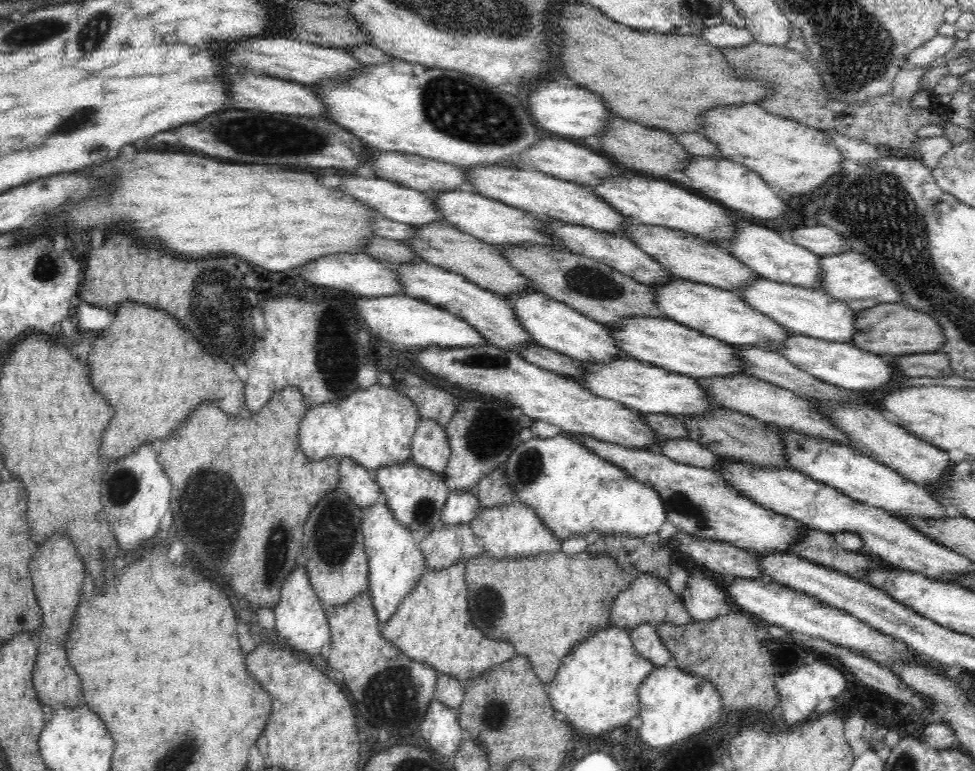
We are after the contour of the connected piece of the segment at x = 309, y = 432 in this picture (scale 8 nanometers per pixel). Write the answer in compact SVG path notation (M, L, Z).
M392 388L354 390L336 404L307 409L299 426L300 448L312 461L323 456L350 457L374 476L380 468L392 468L410 460L411 442L419 421L415 404Z

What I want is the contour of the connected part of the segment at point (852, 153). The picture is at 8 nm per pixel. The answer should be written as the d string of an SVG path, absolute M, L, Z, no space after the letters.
M830 128L820 132L834 141L838 152L844 155L844 160L854 162L854 164L870 164L876 158L880 158L880 154L873 144L868 144L856 137L840 135L836 131L830 131Z

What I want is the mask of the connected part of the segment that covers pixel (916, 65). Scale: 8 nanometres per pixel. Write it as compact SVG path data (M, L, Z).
M936 35L932 40L915 48L906 56L903 66L904 69L924 69L935 63L942 62L954 54L956 38Z

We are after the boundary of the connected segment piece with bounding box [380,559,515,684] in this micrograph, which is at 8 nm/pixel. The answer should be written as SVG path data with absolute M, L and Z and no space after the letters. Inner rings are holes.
M464 560L439 571L424 568L416 586L397 606L396 613L381 625L380 634L410 660L426 663L438 674L450 675L464 684L515 656L508 640L488 639L476 629L468 613L467 598Z

